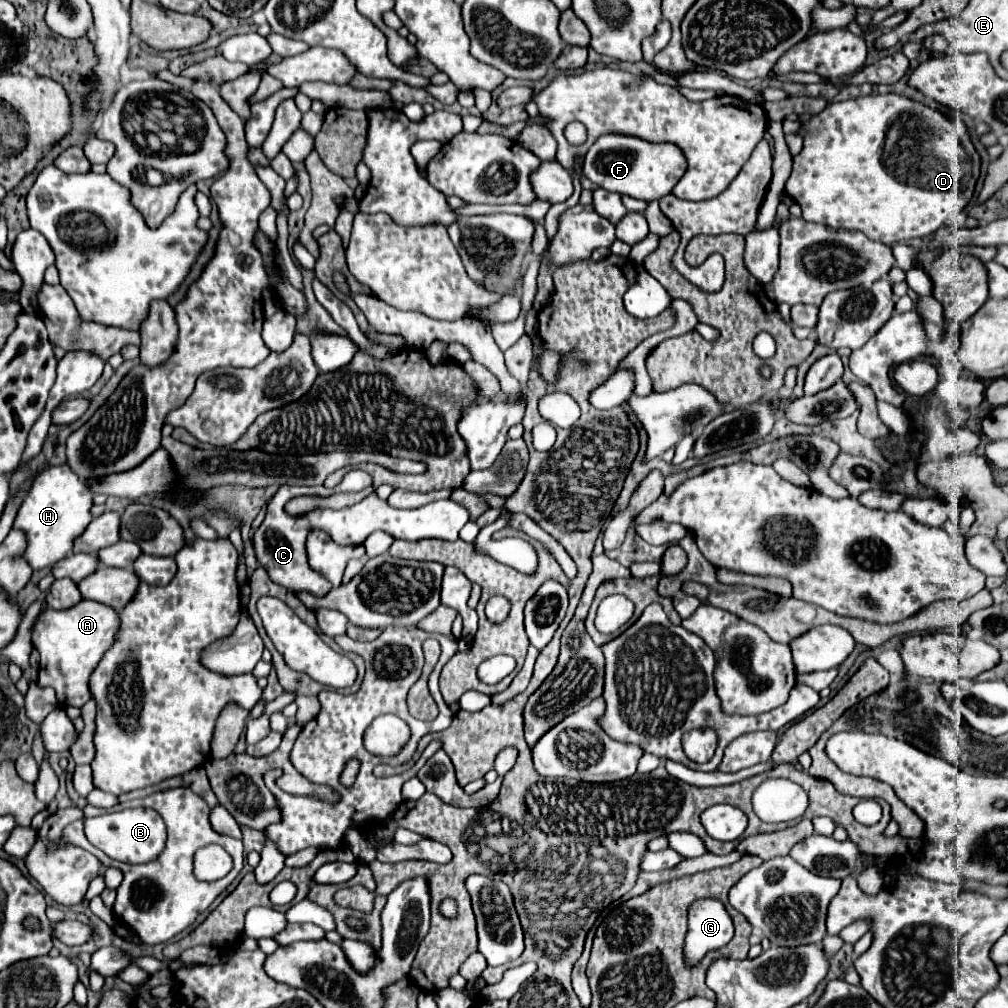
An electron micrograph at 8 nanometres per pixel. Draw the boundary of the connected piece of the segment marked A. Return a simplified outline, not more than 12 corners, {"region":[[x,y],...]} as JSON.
{"region":[[83,599],[33,627],[37,685],[61,707],[91,699],[117,611]]}

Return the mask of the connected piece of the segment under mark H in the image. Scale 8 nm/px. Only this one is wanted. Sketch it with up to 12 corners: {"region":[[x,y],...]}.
{"region":[[67,465],[41,471],[13,523],[33,571],[71,551],[93,493]]}

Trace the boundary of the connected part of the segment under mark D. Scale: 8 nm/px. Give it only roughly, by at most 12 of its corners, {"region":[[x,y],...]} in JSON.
{"region":[[903,95],[831,103],[785,193],[871,241],[965,209],[965,125]]}

